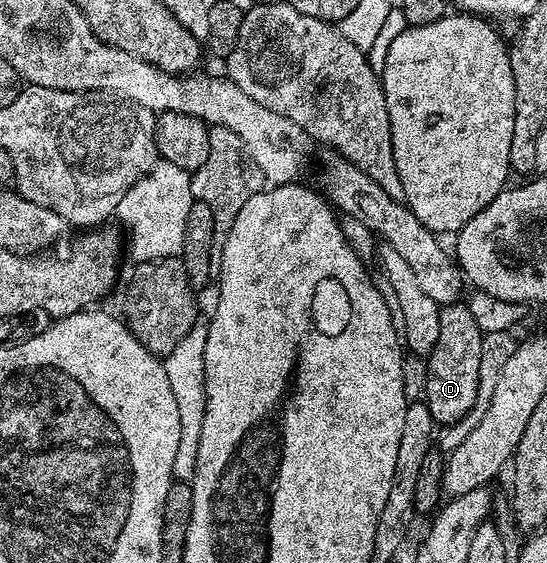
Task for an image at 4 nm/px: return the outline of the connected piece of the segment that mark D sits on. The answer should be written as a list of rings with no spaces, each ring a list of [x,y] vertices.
[[[465,302],[447,303],[439,306],[440,313],[440,334],[436,337],[436,345],[432,350],[426,363],[426,396],[424,402],[435,424],[449,425],[460,421],[460,417],[464,417],[464,413],[468,413],[468,409],[472,409],[472,405],[476,405],[476,389],[480,385],[480,349],[482,348],[482,337],[484,327],[478,324],[478,319],[465,307]]]

